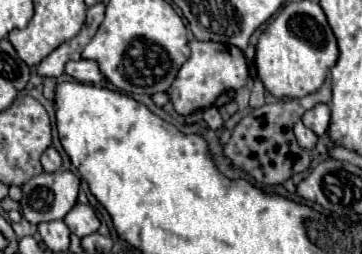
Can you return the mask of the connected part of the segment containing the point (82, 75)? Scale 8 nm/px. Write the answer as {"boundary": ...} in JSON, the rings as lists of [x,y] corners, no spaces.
{"boundary":[[[76,60],[68,62],[66,70],[68,76],[72,76],[78,82],[88,82],[88,84],[98,84],[102,80],[102,74],[98,70],[98,64],[94,60]]]}

